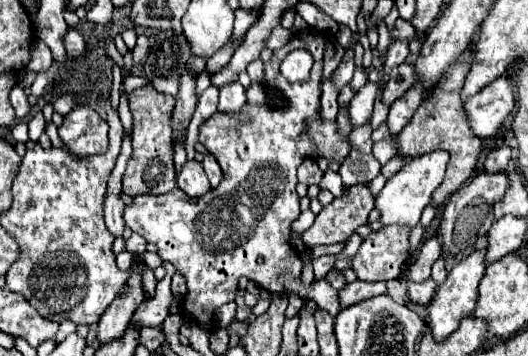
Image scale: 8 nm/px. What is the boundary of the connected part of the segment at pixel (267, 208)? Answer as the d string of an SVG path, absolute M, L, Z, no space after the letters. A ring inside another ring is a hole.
M304 29L294 33L294 37L280 49L274 51L272 61L264 65L266 69L266 85L268 89L276 89L284 103L278 105L246 105L238 117L226 117L222 113L214 113L210 121L204 121L200 127L200 143L218 159L222 167L222 181L216 189L208 191L202 197L188 197L180 189L172 189L170 193L162 195L142 194L134 199L132 205L124 209L124 221L126 227L130 227L134 233L142 235L148 243L154 243L158 248L157 254L161 259L170 261L186 279L188 291L182 297L182 317L190 323L198 323L208 331L216 329L214 313L224 303L234 301L234 293L238 287L240 277L248 277L256 283L260 283L262 289L270 293L298 293L304 299L314 299L318 307L326 309L332 317L338 315L338 291L330 287L330 283L314 281L310 287L304 287L300 281L302 261L298 253L290 247L288 235L290 235L290 223L300 215L298 195L296 195L296 169L302 163L304 157L326 157L342 161L350 145L336 133L334 121L320 121L318 109L320 109L320 75L322 75L322 53L324 53L324 35L314 29ZM294 49L306 49L314 57L314 65L310 71L310 79L302 83L290 83L280 73L282 59L294 51ZM258 257L264 261L258 263Z

